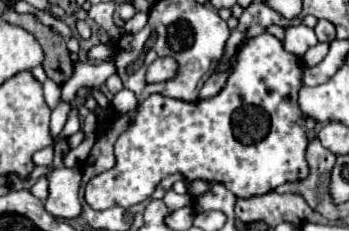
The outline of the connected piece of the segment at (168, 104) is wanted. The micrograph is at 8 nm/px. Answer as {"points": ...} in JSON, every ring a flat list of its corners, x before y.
{"points":[[270,33,250,39,236,55,236,65,228,75,224,89,212,99,198,99,184,103,180,99,168,99,162,95,150,95,144,103,136,107,136,119,130,123,116,145,114,157,116,165,96,177,86,185,86,203,94,209,104,207,132,207,150,199,156,185,172,175,184,173,186,181,206,179,226,185,236,197,254,197,274,191,286,181,300,181,309,175,304,153,309,140,304,127,304,115,298,105,298,91,302,89,304,65,300,57,288,53,276,37]]}

